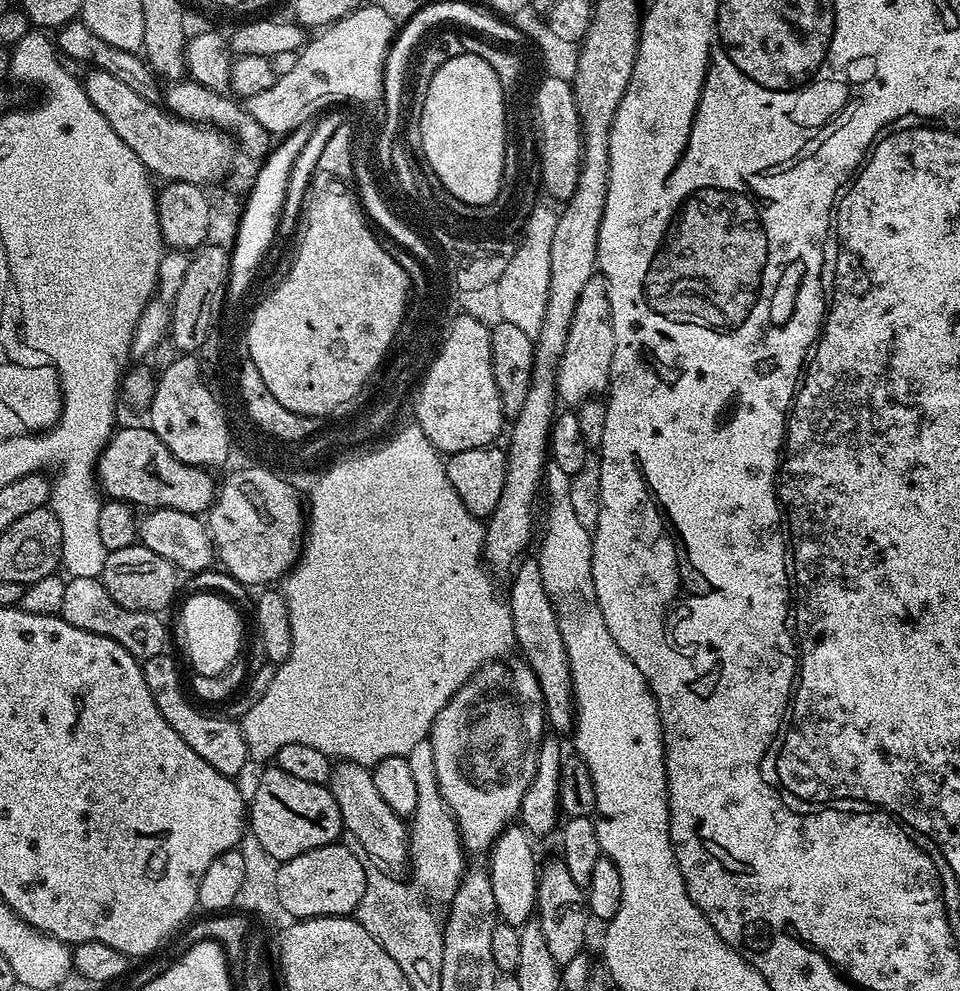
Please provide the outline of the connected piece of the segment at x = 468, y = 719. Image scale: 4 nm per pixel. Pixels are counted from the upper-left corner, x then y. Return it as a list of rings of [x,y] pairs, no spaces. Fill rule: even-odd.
[[[493,662],[478,669],[467,682],[446,702],[446,706],[434,718],[430,733],[434,750],[434,774],[438,774],[438,786],[446,806],[456,817],[460,842],[465,853],[487,853],[492,843],[504,829],[519,817],[522,798],[534,782],[538,770],[540,744],[546,735],[546,717],[543,692],[531,666],[525,662],[508,664]]]

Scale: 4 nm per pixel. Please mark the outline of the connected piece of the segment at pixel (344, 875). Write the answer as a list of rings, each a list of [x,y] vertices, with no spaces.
[[[340,842],[327,844],[306,854],[298,854],[298,858],[290,858],[279,865],[278,900],[289,917],[352,916],[355,913],[366,890],[368,873],[365,861],[355,851],[344,852],[342,845]]]

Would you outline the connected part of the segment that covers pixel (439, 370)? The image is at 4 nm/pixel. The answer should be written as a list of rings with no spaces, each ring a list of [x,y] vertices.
[[[457,315],[448,337],[419,381],[415,423],[441,453],[486,448],[497,443],[500,427],[506,424],[504,407],[494,382],[490,358],[490,328],[467,315]]]

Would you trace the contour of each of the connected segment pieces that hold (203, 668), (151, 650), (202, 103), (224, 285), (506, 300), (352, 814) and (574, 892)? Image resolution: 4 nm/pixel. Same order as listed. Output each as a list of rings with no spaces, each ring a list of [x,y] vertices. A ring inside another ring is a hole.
[[[200,592],[192,596],[180,608],[180,632],[184,635],[184,652],[188,655],[188,664],[198,676],[213,676],[222,674],[226,666],[241,659],[240,647],[244,644],[244,620],[240,612],[224,596],[215,596],[212,592]]]
[[[73,576],[64,588],[61,610],[58,613],[64,621],[80,630],[102,634],[122,645],[136,659],[146,661],[151,657],[163,655],[166,646],[166,628],[157,613],[132,611],[119,606],[106,590],[99,577],[82,578]]]
[[[181,78],[171,81],[163,89],[162,104],[178,120],[188,120],[191,124],[207,124],[227,132],[238,145],[239,151],[241,148],[257,158],[263,157],[269,151],[270,134],[264,129],[262,122],[258,122],[258,118],[254,118],[254,114],[250,114],[247,107],[231,95],[210,90],[194,79]]]
[[[205,243],[191,253],[176,300],[172,303],[170,339],[177,353],[196,354],[204,346],[204,337],[217,327],[220,311],[224,308],[224,295],[230,292],[232,257],[227,247]]]
[[[537,203],[529,216],[524,220],[524,238],[507,259],[507,266],[496,282],[503,320],[519,327],[533,340],[541,332],[545,320],[546,298],[550,286],[550,249],[554,240],[554,231],[559,220],[557,209]]]
[[[337,763],[332,770],[330,787],[334,794],[334,802],[338,802],[338,810],[342,810],[344,832],[352,835],[360,843],[359,851],[369,861],[372,859],[372,862],[385,869],[396,870],[392,868],[400,868],[403,864],[405,867],[410,860],[409,835],[405,821],[396,816],[394,810],[390,810],[390,806],[386,806],[382,794],[378,794],[377,788],[374,787],[371,771],[362,764]]]
[[[556,858],[538,872],[538,919],[542,926],[542,934],[546,934],[546,942],[550,946],[550,954],[554,954],[554,962],[563,966],[570,958],[581,955],[585,951],[584,939],[588,936],[588,897],[585,889],[566,870],[563,859]]]

